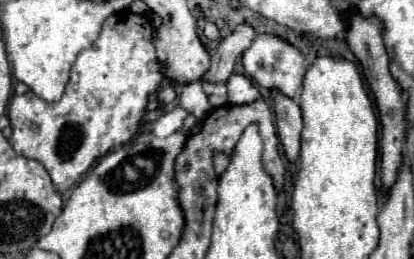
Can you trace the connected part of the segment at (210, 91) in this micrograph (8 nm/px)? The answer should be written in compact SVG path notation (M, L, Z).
M203 81L203 89L205 89L205 93L207 93L207 97L209 97L209 103L211 103L213 107L227 105L227 87L225 87L225 83L215 85L215 83Z

